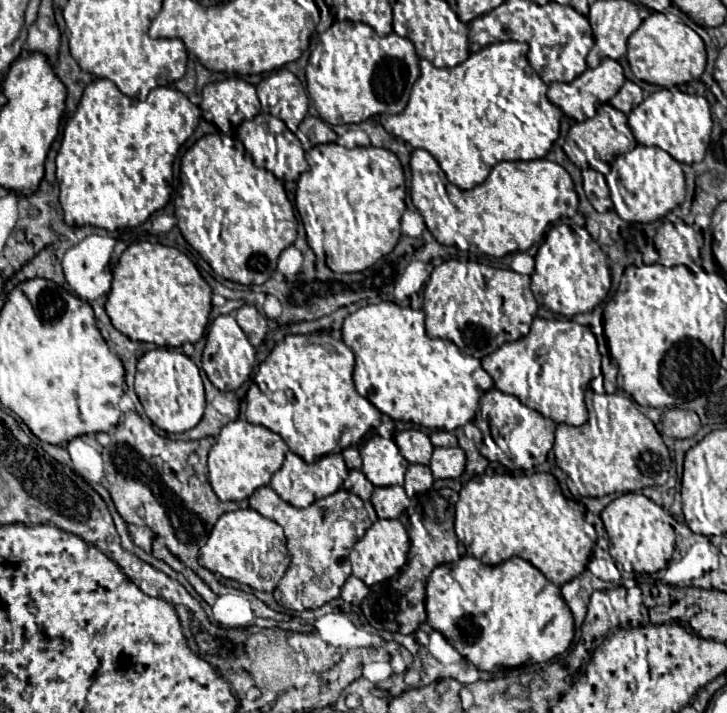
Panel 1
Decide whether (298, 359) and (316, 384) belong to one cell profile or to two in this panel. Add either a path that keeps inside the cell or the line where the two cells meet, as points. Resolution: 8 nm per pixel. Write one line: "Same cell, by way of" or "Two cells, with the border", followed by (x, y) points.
Same cell, by way of (305, 374)

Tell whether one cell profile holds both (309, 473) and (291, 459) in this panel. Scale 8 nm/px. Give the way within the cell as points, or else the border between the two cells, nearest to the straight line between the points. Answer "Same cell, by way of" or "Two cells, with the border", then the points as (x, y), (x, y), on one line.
Same cell, by way of (300, 470)

